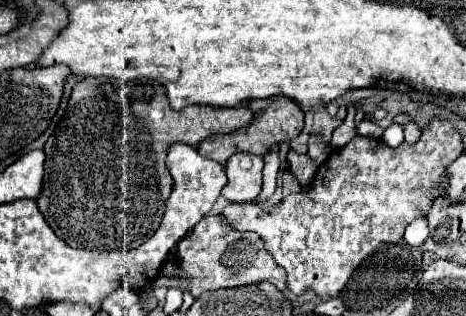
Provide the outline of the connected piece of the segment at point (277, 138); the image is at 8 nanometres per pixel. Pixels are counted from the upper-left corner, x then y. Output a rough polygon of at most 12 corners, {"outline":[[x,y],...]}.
{"outline":[[285,96],[249,100],[249,126],[197,146],[225,164],[235,152],[265,154],[293,140],[303,110]]}

